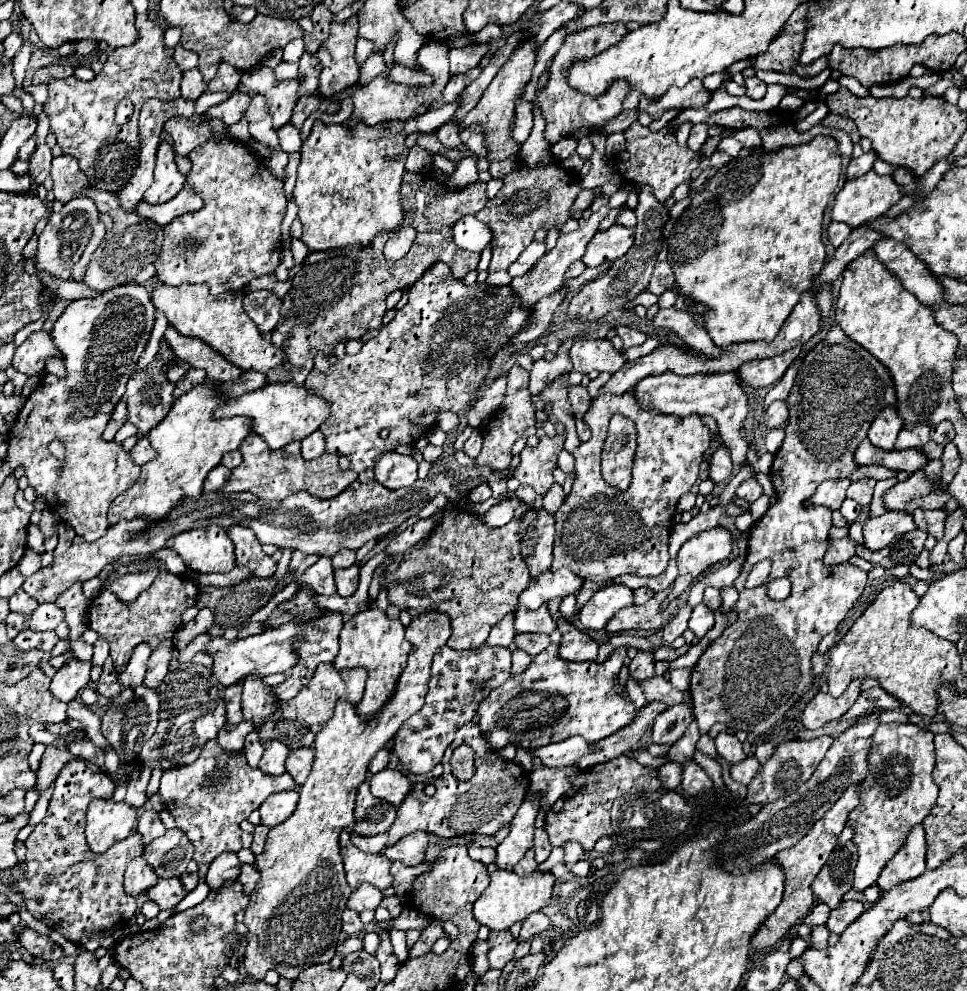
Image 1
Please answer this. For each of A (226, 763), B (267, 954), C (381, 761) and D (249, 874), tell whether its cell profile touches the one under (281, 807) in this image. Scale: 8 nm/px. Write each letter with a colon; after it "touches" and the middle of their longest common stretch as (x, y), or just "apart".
A: touches (276, 792)
B: touches (291, 813)
C: apart
D: apart

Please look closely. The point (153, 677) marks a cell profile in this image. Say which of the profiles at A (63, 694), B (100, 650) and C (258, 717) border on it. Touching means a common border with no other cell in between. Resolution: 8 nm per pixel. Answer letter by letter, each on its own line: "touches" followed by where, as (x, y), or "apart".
A: apart
B: apart
C: apart

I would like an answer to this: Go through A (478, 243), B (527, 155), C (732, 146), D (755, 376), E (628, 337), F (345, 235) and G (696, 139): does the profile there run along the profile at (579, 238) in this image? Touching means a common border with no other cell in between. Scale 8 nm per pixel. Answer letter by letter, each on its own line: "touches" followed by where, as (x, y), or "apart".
A: apart
B: apart
C: apart
D: apart
E: apart
F: apart
G: apart

